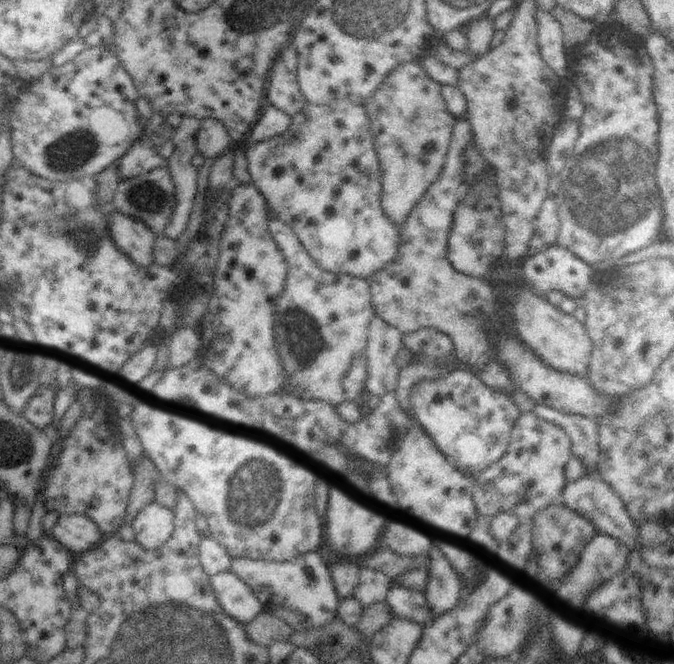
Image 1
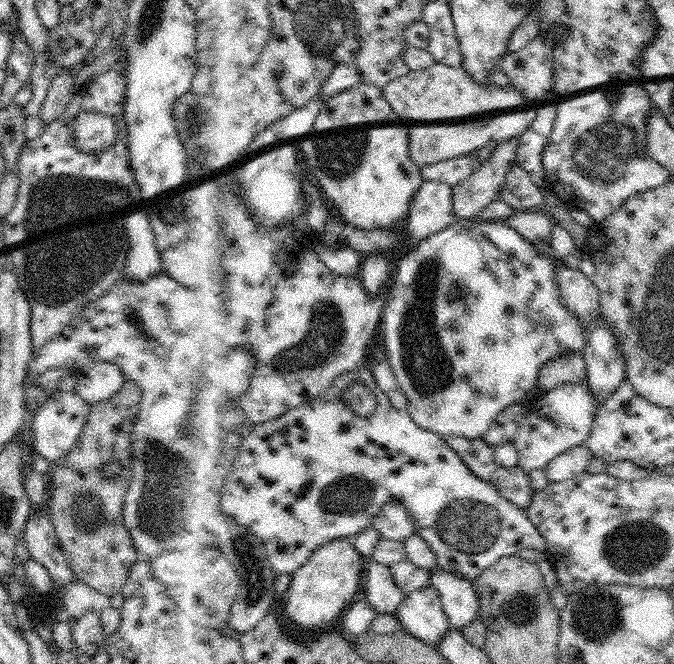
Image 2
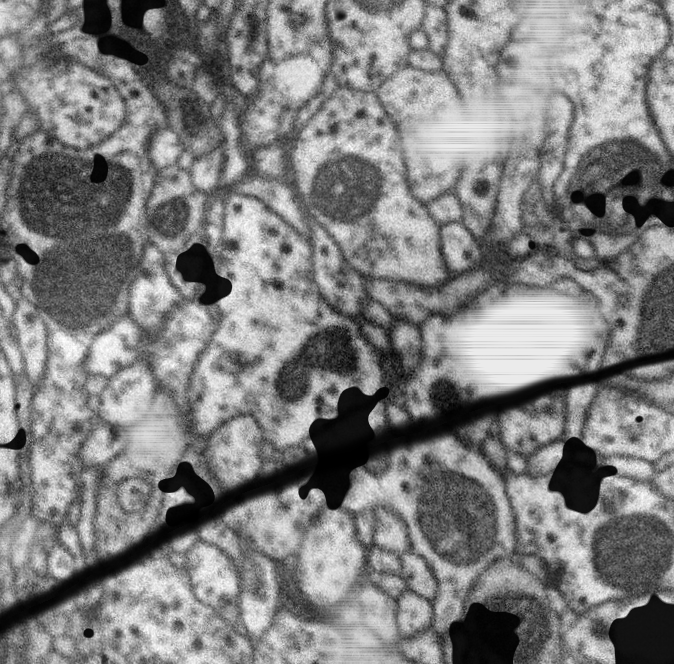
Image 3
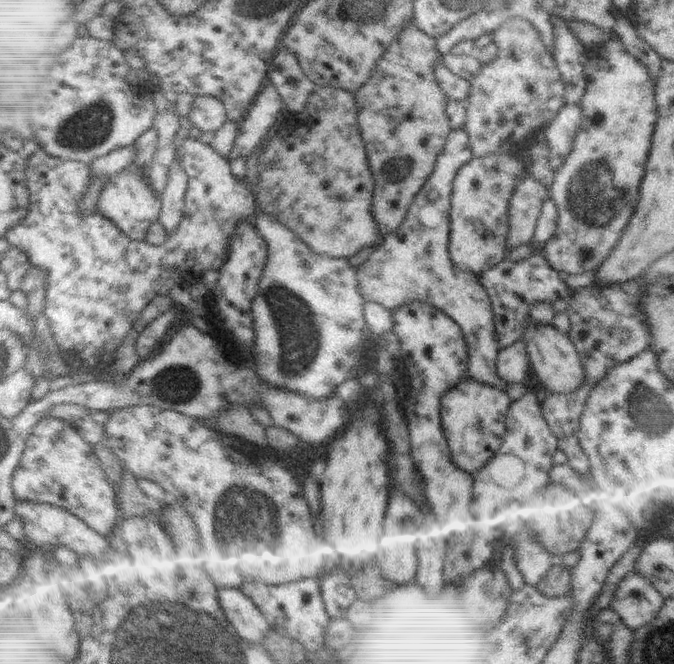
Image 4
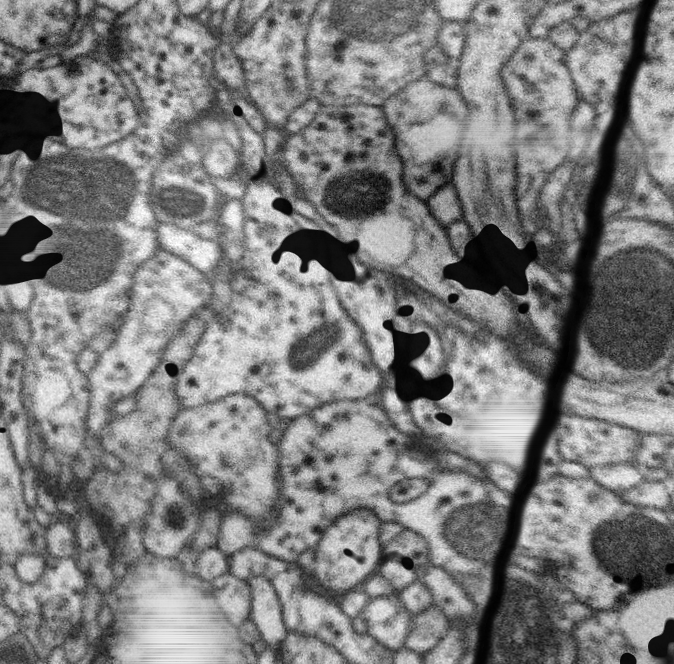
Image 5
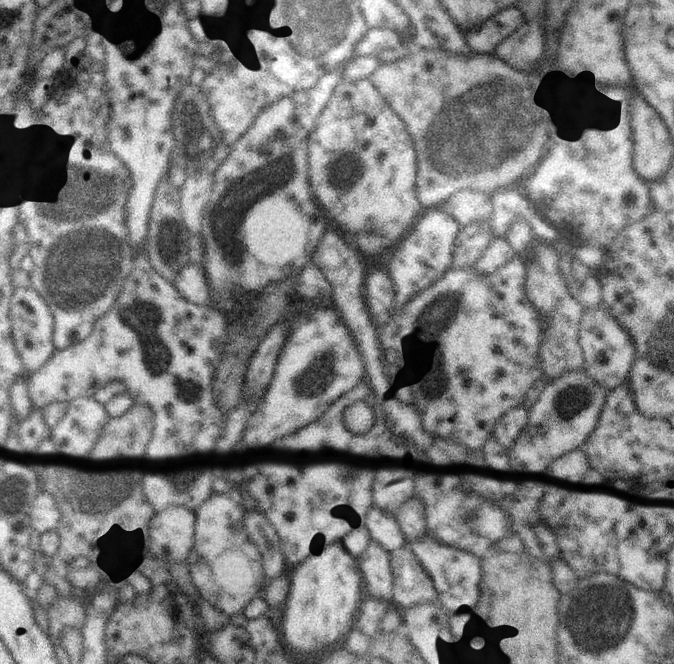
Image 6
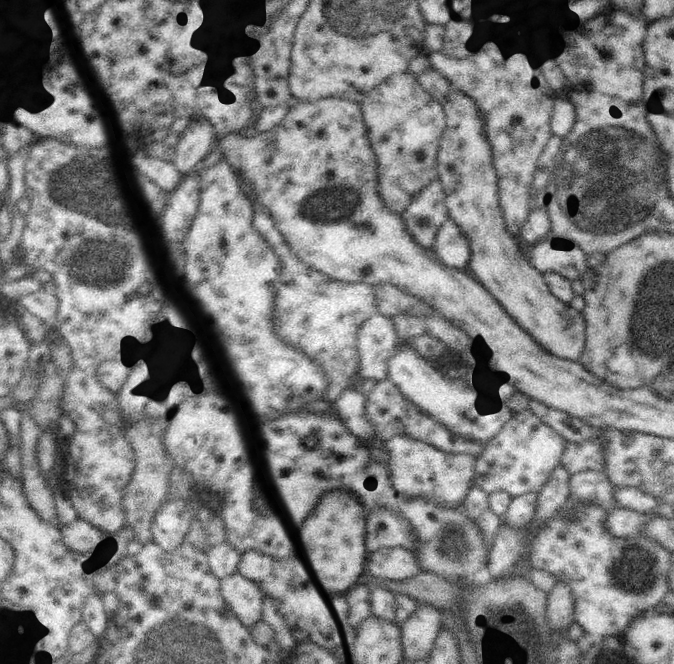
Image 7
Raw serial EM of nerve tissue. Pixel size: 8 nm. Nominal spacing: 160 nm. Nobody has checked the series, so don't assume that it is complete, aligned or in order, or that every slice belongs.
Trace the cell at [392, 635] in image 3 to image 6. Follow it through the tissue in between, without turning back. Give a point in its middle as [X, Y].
[374, 564]

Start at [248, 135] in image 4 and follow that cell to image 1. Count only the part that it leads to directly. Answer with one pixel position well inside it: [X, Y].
[272, 122]

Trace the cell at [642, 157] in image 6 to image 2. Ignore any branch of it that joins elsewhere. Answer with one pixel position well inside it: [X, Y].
[665, 145]

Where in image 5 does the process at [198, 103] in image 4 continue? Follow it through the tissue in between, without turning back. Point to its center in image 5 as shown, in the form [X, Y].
[221, 163]

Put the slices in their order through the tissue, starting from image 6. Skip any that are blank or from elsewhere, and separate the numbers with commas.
6, 2, 3, 5, 7, 1, 4

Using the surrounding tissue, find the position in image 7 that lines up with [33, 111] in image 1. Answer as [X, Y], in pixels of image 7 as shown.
[61, 88]

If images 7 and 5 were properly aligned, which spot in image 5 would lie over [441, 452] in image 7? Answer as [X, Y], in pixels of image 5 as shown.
[469, 457]

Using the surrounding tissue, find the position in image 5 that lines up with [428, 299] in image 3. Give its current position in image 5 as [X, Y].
[431, 286]

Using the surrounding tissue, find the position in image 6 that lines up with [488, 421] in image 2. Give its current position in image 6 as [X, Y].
[485, 429]

